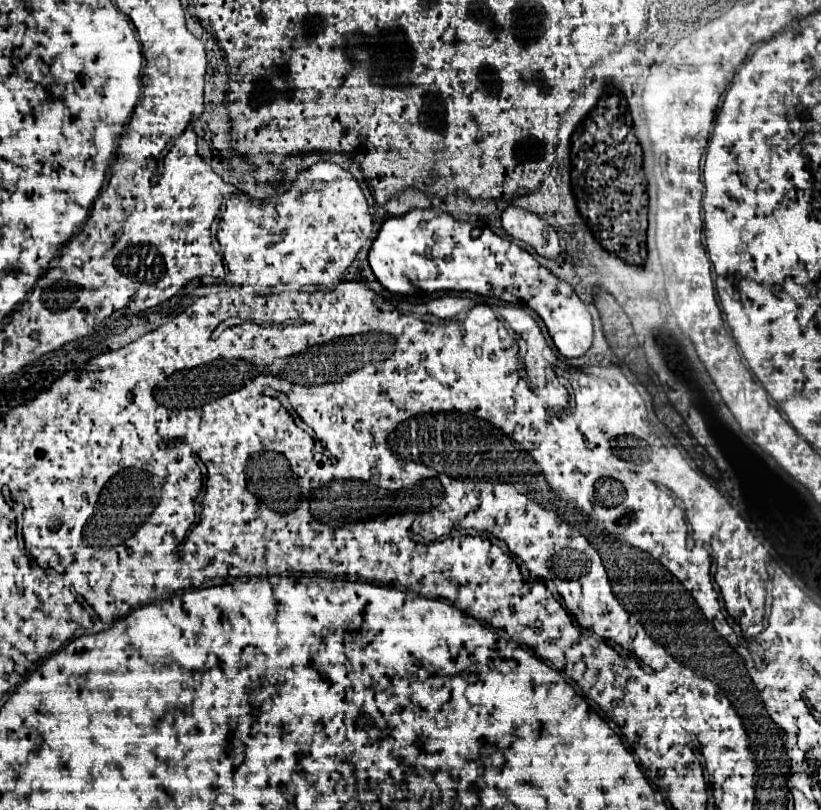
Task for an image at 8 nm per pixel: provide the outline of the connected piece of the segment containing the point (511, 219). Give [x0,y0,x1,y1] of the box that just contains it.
[503,206,561,260]

